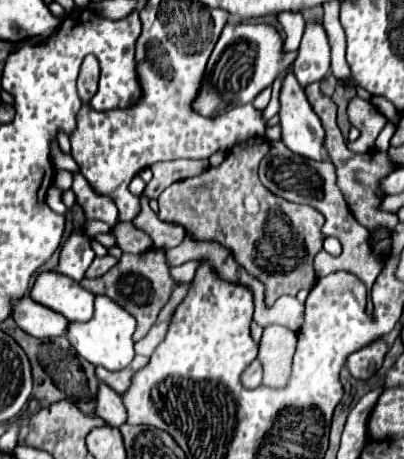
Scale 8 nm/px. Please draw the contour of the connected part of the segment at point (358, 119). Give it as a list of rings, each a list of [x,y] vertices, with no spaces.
[[[355,97],[349,103],[347,113],[349,113],[349,121],[361,131],[361,137],[355,143],[367,143],[365,151],[373,149],[373,147],[369,147],[369,143],[383,129],[383,115],[377,111],[377,107],[373,107],[371,103],[363,101],[361,97]]]

